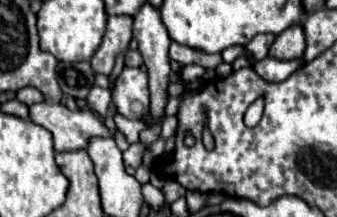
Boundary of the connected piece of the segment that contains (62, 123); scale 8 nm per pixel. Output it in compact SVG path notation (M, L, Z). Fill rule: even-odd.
M40 102L30 106L30 120L54 134L56 152L74 152L88 148L94 136L110 136L110 130L92 110L70 110L58 102Z

